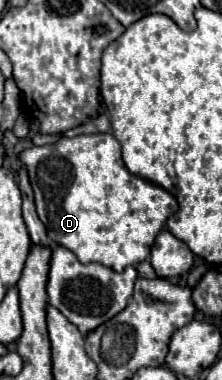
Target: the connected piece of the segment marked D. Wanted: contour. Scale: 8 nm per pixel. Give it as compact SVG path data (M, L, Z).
M111 133L77 135L73 139L61 137L53 145L25 149L21 159L29 171L37 213L47 227L49 239L71 249L81 263L101 263L117 273L129 265L139 265L149 257L151 245L159 231L165 227L169 215L177 213L179 209L175 197L169 195L163 187L133 175L125 167L121 159L121 145Z

